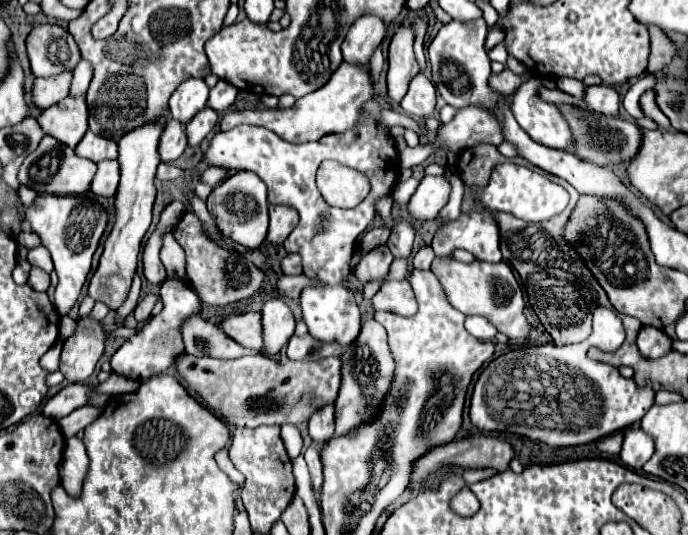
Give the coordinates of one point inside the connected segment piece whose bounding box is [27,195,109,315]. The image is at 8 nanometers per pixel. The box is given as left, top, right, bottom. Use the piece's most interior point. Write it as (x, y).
(70, 228)

